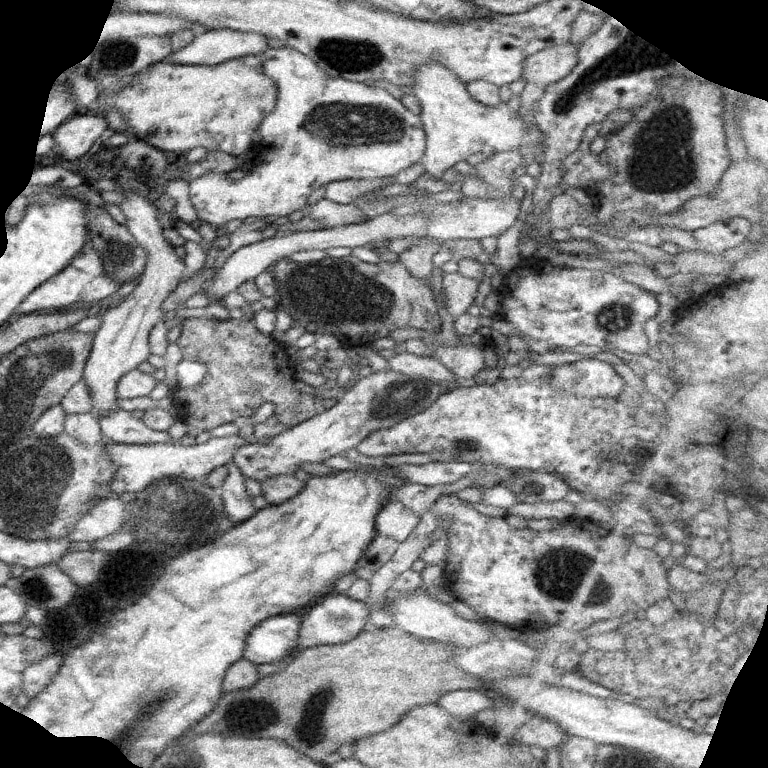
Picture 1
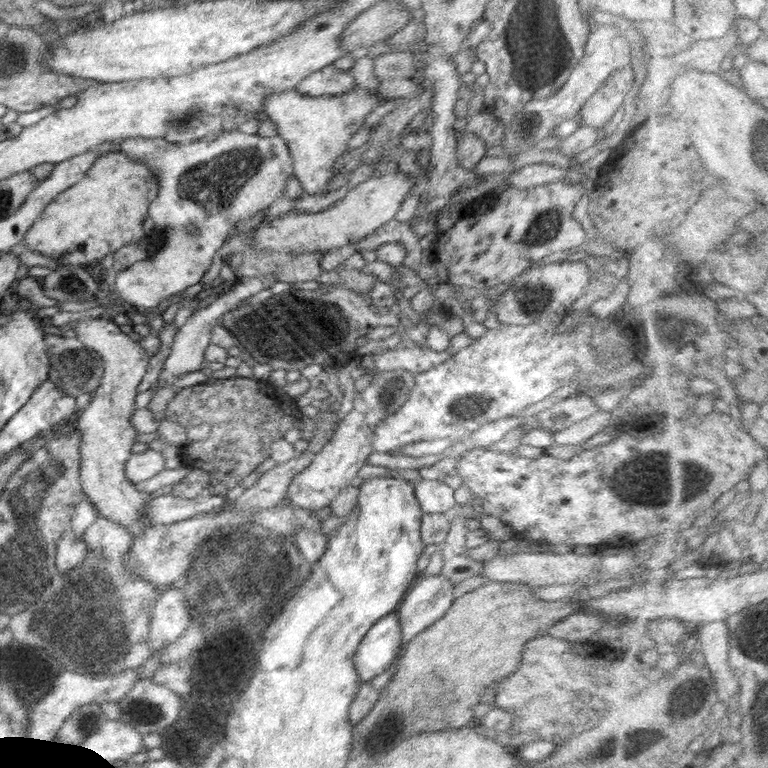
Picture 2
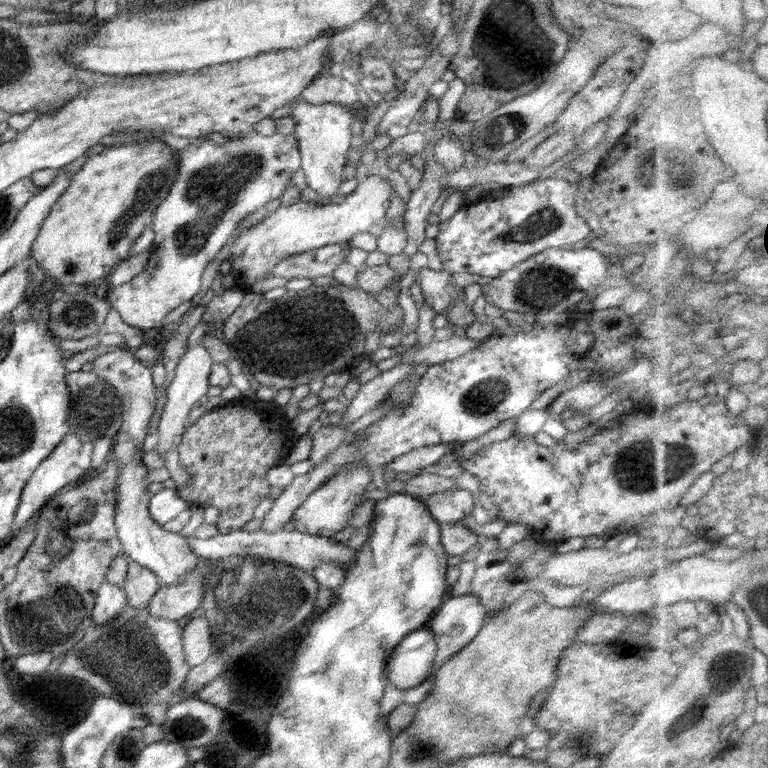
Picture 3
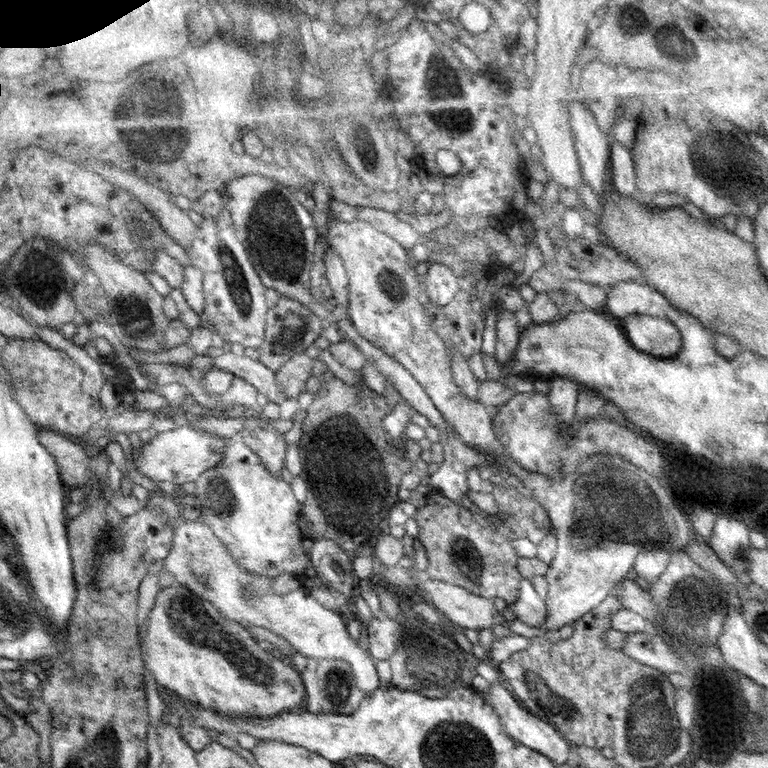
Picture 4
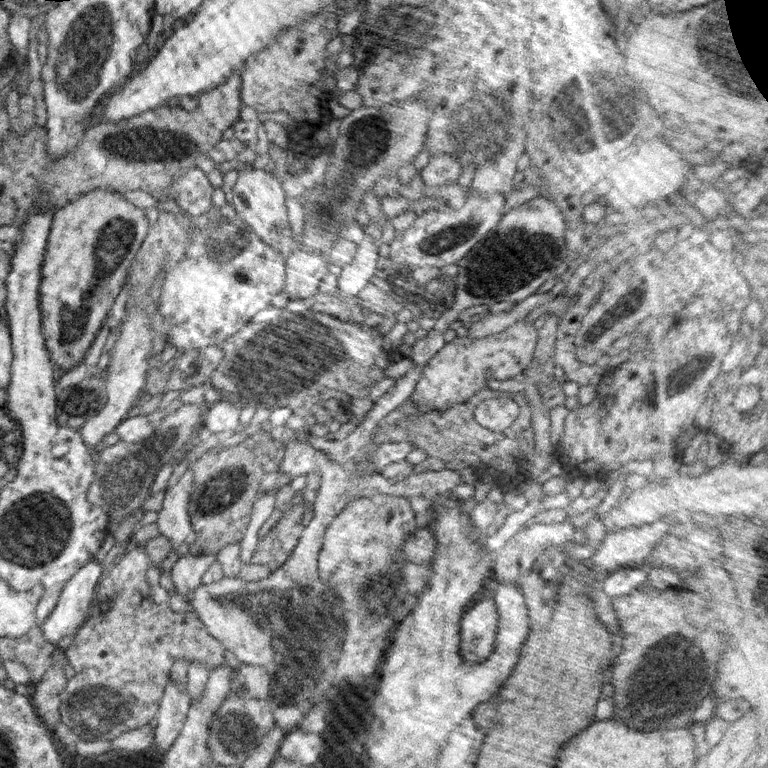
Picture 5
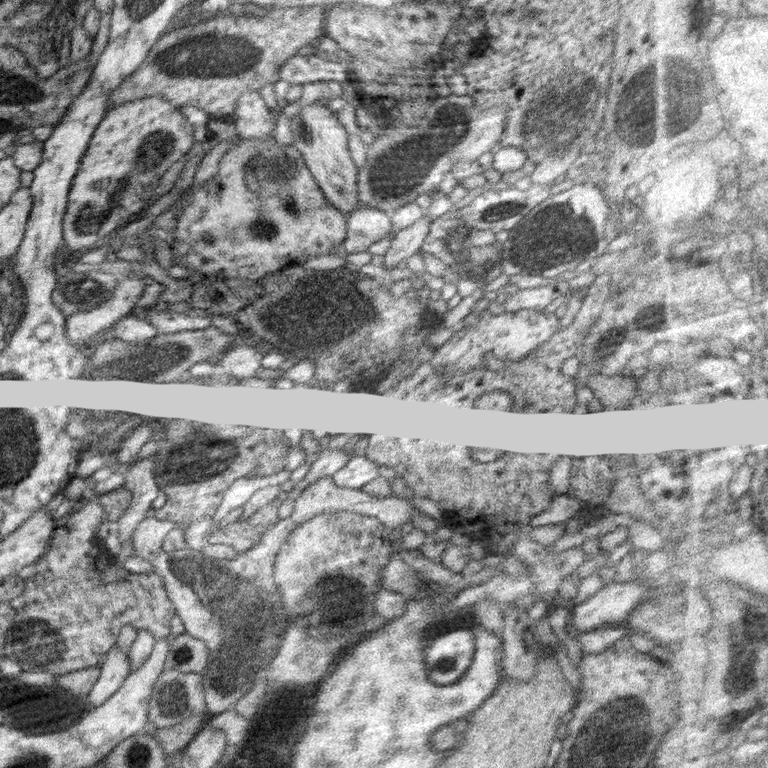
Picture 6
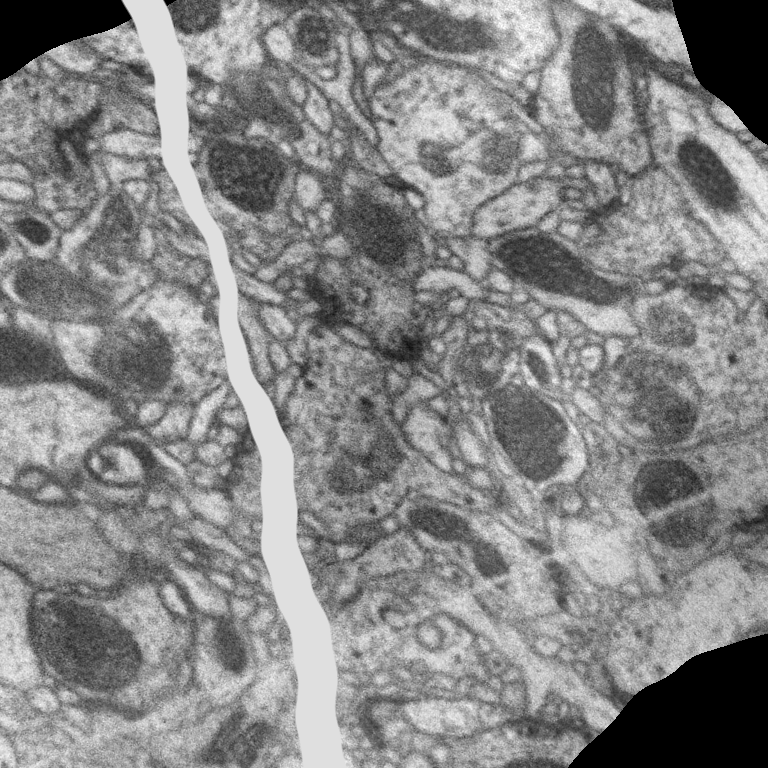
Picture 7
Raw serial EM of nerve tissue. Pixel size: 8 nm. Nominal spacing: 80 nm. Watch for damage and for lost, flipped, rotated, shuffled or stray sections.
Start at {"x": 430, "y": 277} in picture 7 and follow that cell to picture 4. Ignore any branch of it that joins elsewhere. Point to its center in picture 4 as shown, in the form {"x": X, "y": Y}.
{"x": 252, "y": 369}

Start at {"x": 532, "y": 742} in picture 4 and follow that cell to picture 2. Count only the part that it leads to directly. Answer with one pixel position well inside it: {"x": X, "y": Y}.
{"x": 47, "y": 407}

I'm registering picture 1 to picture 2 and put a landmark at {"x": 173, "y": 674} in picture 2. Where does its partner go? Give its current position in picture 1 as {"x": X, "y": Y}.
{"x": 82, "y": 565}

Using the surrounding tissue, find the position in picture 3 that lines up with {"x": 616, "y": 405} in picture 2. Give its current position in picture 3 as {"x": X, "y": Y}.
{"x": 615, "y": 392}

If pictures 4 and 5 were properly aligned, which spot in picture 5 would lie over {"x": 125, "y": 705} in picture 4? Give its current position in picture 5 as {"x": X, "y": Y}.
{"x": 19, "y": 201}

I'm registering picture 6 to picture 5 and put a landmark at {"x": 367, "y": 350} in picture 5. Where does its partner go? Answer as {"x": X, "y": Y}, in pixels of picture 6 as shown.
{"x": 401, "y": 314}

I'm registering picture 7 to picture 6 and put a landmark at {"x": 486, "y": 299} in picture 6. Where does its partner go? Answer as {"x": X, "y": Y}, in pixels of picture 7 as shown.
{"x": 449, "y": 388}

